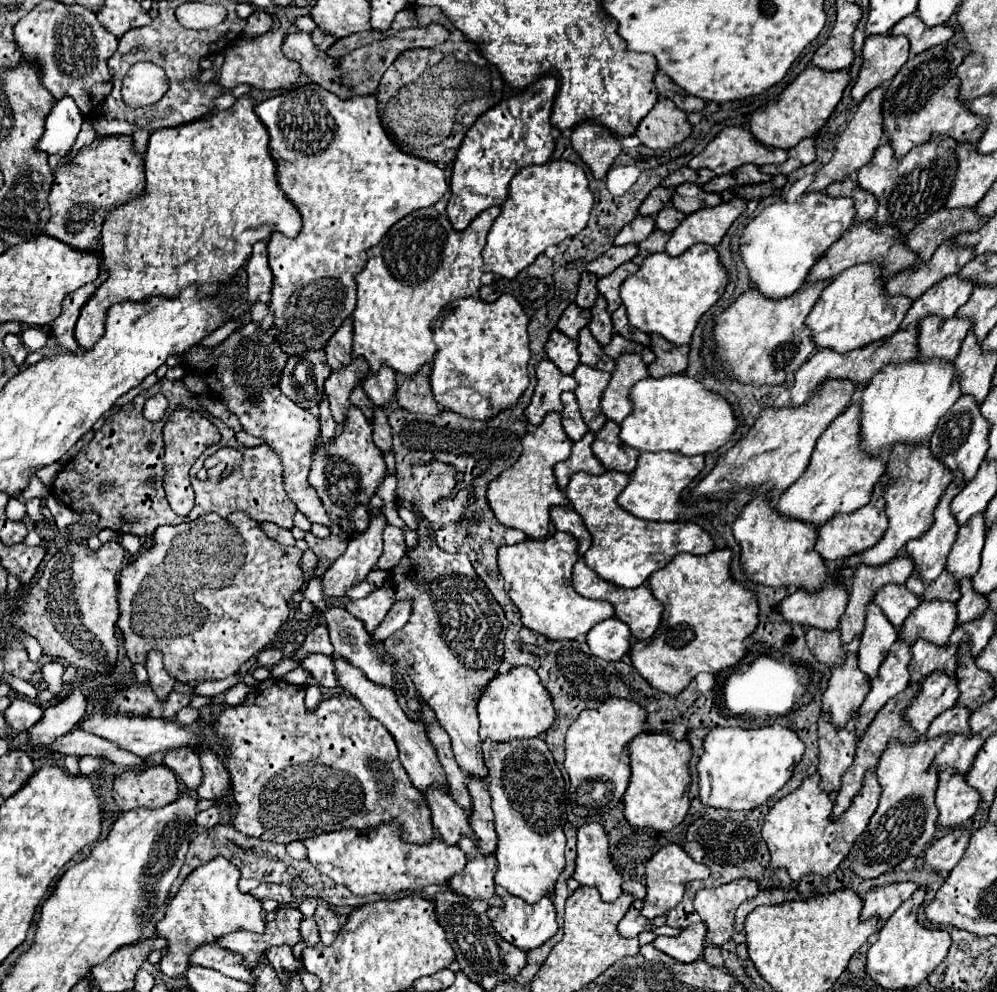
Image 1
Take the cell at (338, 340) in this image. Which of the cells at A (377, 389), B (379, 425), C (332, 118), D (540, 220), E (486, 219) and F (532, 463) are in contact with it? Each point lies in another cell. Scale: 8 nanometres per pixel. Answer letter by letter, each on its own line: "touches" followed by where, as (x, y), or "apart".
A: apart
B: apart
C: touches (336, 331)
D: apart
E: touches (351, 337)
F: apart

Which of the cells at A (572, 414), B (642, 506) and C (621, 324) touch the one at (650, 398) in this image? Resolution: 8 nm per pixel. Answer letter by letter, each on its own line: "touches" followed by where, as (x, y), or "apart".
A: apart
B: touches (673, 452)
C: apart

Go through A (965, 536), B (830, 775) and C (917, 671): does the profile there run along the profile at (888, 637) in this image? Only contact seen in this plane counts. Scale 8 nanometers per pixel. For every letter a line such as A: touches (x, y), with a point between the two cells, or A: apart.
A: apart
B: apart
C: apart

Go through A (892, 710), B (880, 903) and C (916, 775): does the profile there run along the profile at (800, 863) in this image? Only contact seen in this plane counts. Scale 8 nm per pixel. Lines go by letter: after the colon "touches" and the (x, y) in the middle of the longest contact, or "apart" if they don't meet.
A: touches (852, 798)
B: apart
C: touches (870, 816)

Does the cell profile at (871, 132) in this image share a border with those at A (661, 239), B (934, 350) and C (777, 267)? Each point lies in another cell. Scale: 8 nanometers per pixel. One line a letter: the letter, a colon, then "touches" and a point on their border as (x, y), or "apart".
A: apart
B: apart
C: touches (816, 191)

